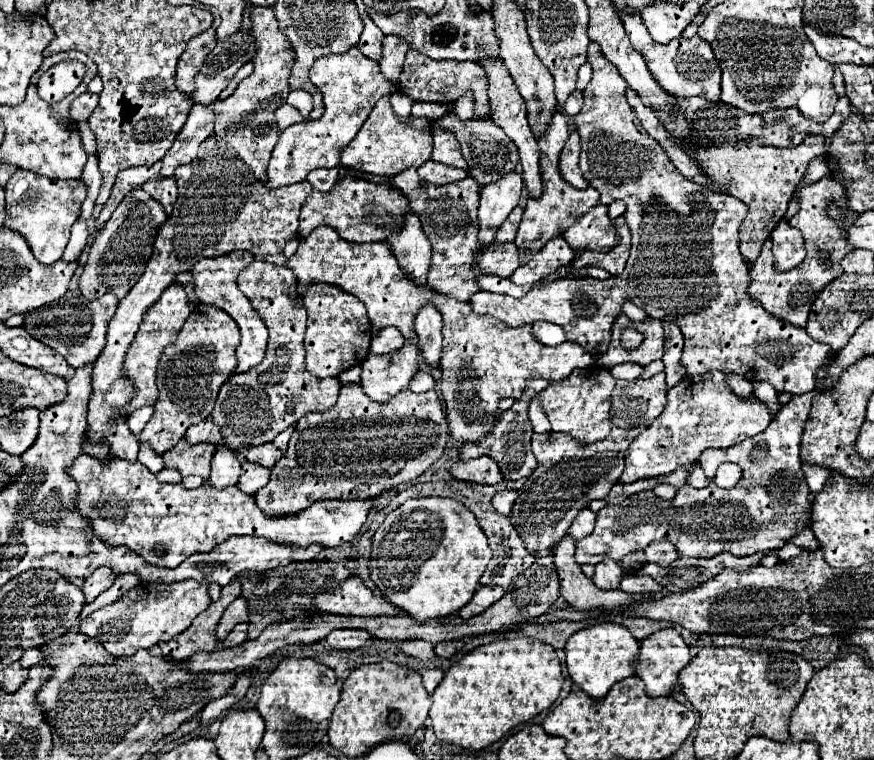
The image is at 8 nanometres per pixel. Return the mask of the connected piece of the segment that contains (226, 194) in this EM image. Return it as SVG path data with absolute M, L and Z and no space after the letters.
M271 8L251 10L249 34L255 40L255 54L251 58L255 70L249 78L239 82L237 90L229 98L213 102L213 134L201 144L195 160L175 170L179 196L173 212L167 216L163 226L159 226L151 260L133 290L119 302L117 312L109 322L107 346L93 364L93 394L87 406L89 426L85 436L97 444L107 440L109 456L113 458L135 462L139 452L139 440L131 434L121 410L135 394L135 384L123 374L123 360L139 330L143 314L159 300L175 276L191 270L191 262L199 258L249 250L257 260L283 266L287 262L283 248L287 240L297 236L299 212L307 196L313 192L309 182L287 188L283 186L283 190L271 190L267 186L265 170L281 134L279 126L275 126L275 110L287 100L289 70L295 54L291 52L287 38L281 34Z

